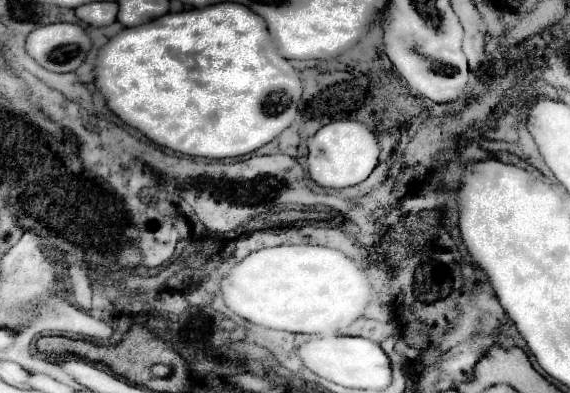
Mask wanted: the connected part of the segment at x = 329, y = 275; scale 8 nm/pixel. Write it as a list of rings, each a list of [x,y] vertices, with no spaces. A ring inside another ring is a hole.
[[[281,245],[259,249],[235,263],[221,279],[221,295],[225,305],[239,317],[269,329],[291,333],[335,333],[361,317],[365,305],[373,299],[367,269],[361,269],[345,253],[317,245]]]

